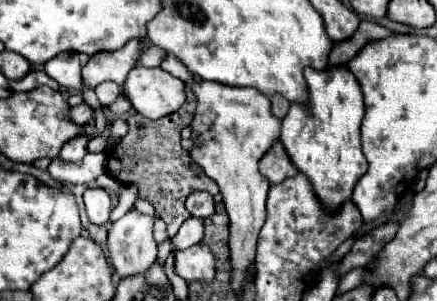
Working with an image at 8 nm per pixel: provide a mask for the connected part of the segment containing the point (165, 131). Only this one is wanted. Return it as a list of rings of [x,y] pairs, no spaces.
[[[191,91],[191,99],[177,111],[167,117],[161,117],[157,121],[149,121],[139,113],[131,113],[127,117],[129,131],[127,135],[115,145],[111,153],[115,153],[115,159],[119,159],[121,167],[119,169],[107,169],[111,177],[115,177],[123,185],[135,185],[139,189],[139,199],[149,201],[157,215],[165,221],[169,237],[173,237],[181,223],[189,217],[185,209],[185,199],[191,191],[209,191],[213,195],[219,193],[219,187],[213,179],[209,179],[203,169],[191,161],[189,151],[181,147],[181,131],[189,121],[193,119],[197,107],[197,97]]]

